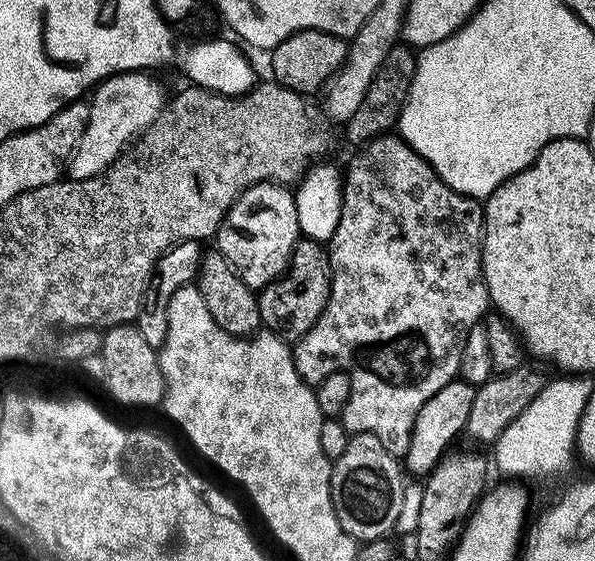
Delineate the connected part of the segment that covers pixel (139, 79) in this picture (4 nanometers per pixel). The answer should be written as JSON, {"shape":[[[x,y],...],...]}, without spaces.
{"shape":[[[126,70],[94,87],[89,98],[89,122],[66,165],[65,174],[70,181],[89,180],[103,174],[143,131],[151,127],[153,120],[163,115],[169,98],[163,95],[163,86],[153,75],[141,70]]]}

